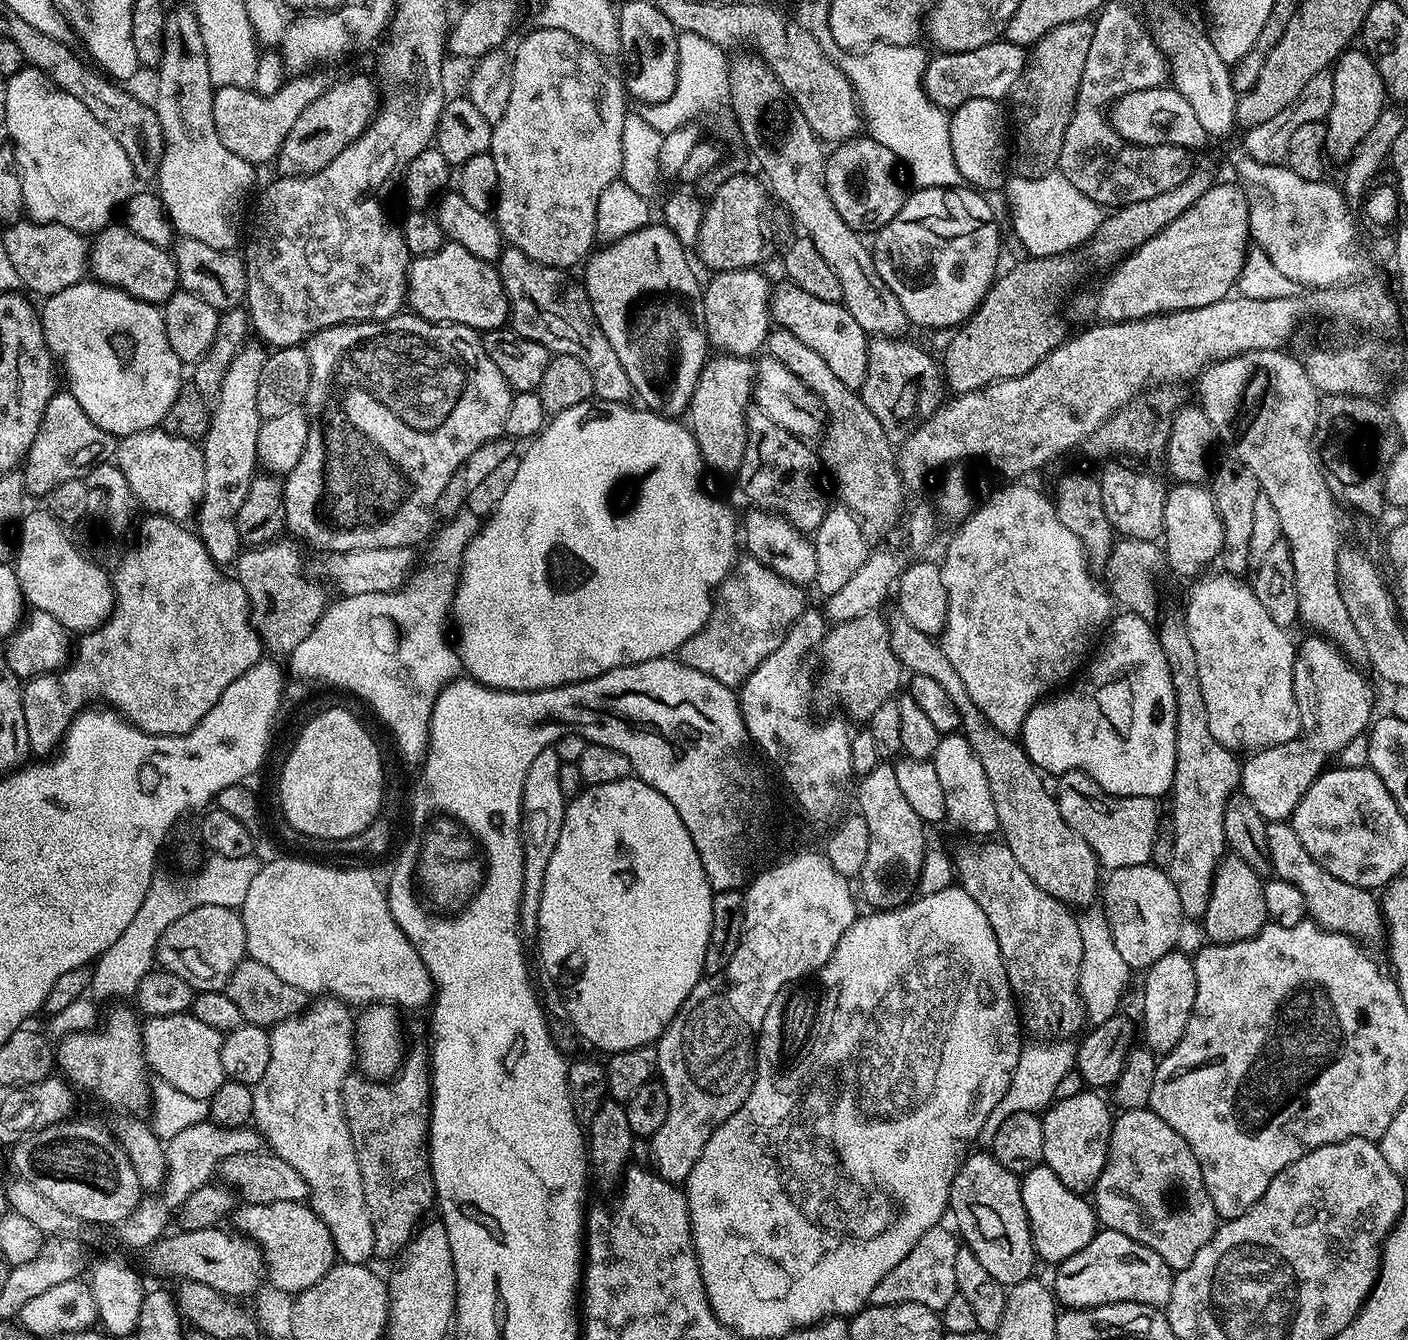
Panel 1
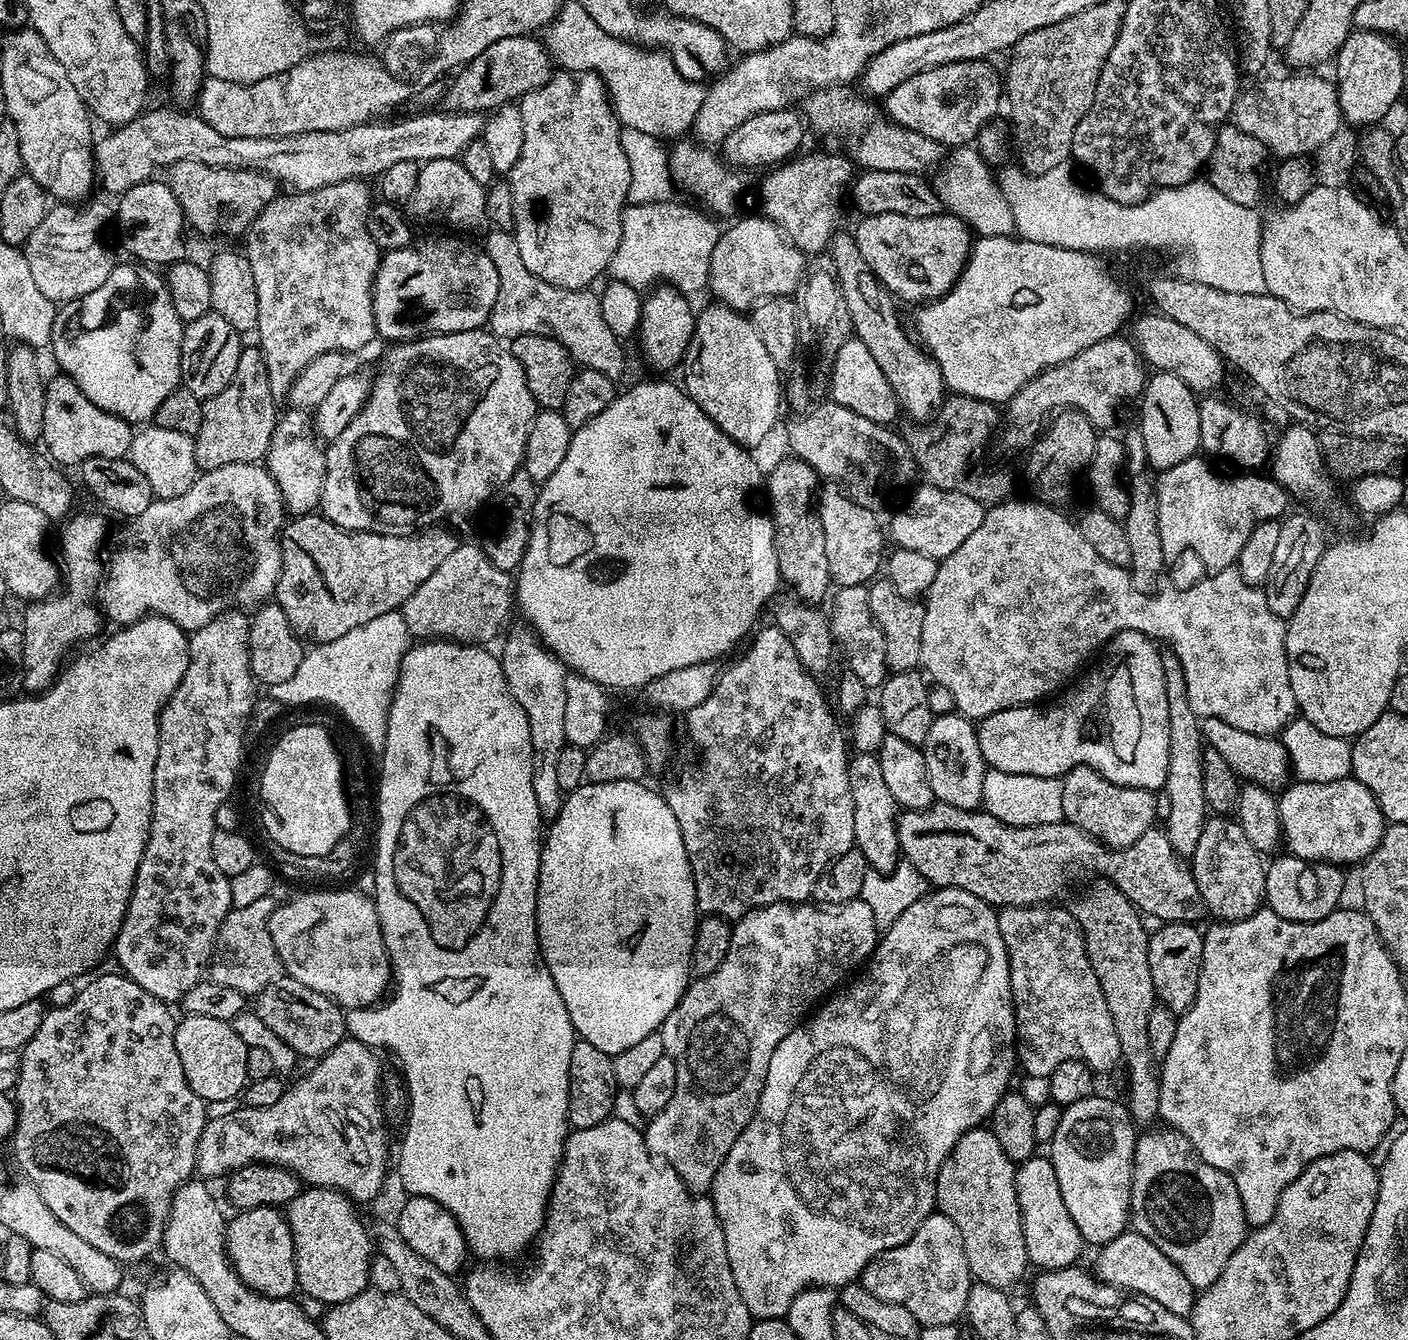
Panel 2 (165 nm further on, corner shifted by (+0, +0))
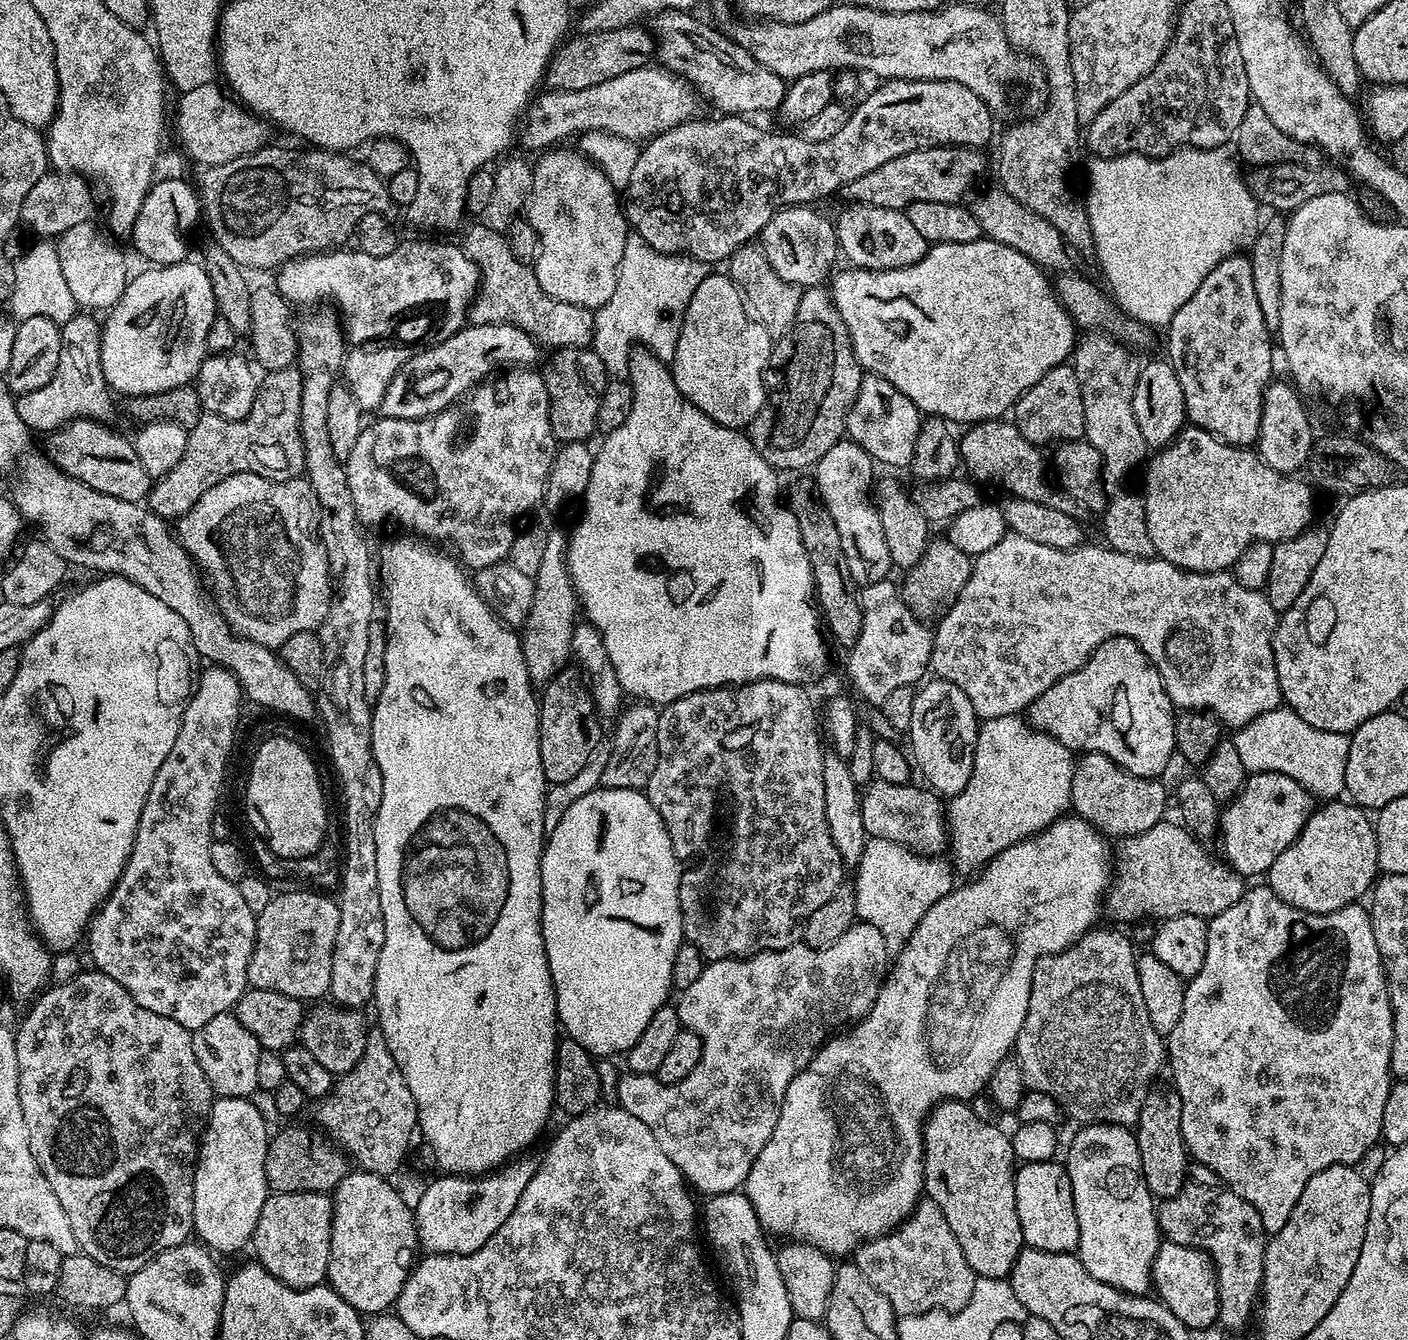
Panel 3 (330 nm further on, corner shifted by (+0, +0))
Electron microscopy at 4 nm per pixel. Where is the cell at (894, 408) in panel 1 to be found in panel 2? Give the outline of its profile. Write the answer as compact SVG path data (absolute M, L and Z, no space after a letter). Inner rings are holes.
M953 395L941 407L938 421L920 426L910 439L914 459L923 483L943 492L961 492L974 498L980 504L991 506L1001 504L1013 495L1012 476L1004 468L988 468L981 476L972 476L976 459L984 452L992 431L998 428L997 405L985 400L972 400L969 396ZM952 400L952 401L951 401ZM997 412L997 416L996 416ZM929 427L929 428L928 428Z

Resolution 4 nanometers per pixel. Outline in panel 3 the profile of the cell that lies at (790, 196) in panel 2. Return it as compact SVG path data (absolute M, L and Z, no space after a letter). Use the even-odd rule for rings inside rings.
M923 148L910 154L902 154L902 158L890 158L890 162L878 166L878 170L870 170L870 174L862 174L862 178L854 178L846 189L847 198L854 204L866 206L882 206L883 208L899 208L907 210L914 202L946 202L947 204L961 203L964 195L975 186L984 172L984 155L979 148Z

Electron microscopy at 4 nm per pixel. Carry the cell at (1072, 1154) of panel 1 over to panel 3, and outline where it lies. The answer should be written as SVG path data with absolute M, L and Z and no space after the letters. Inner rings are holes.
M1085 1124L1077 1127L1077 1129L1076 1137L1068 1144L1066 1167L1070 1178L1070 1186L1074 1190L1074 1214L1078 1214L1078 1255L1080 1261L1084 1263L1090 1274L1094 1274L1094 1278L1098 1278L1098 1282L1106 1282L1108 1286L1114 1286L1123 1292L1129 1292L1132 1296L1143 1296L1152 1288L1152 1263L1156 1257L1156 1251L1161 1246L1162 1233L1160 1223L1156 1220L1157 1205L1154 1203L1152 1191L1146 1186L1146 1178L1142 1174L1142 1158L1138 1154L1135 1131L1128 1126L1109 1124Z

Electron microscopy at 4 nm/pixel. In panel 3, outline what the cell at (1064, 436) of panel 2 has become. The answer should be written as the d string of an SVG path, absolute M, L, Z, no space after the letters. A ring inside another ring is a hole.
M1065 362L1054 366L1054 370L1046 370L1046 374L1042 374L1042 378L1038 378L1038 382L1034 382L1034 386L1030 386L1030 390L1018 398L1014 423L1017 430L1037 446L1059 446L1069 440L1081 439L1084 434L1084 411L1082 390L1075 367Z

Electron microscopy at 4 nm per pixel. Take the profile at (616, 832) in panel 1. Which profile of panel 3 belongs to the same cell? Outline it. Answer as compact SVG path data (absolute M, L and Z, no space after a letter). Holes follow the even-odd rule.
M595 788L562 814L554 834L544 841L540 933L554 982L558 1024L568 1031L567 1039L581 1044L594 1058L627 1054L650 1018L669 1003L674 954L685 943L680 909L681 867L658 810L640 790Z

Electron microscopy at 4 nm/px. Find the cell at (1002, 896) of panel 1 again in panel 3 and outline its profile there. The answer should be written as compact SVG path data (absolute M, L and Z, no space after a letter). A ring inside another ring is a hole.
M1100 928L1087 932L1082 939L1077 940L1075 944L1071 944L1066 950L1056 952L1052 956L1042 956L1040 961L1036 964L1036 969L1032 975L1032 985L1030 986L1030 1006L1026 1014L1026 1022L1022 1022L1022 1030L1018 1030L1018 1038L1016 1039L1016 1047L1014 1049L1014 1058L1022 1066L1022 1074L1024 1075L1024 1083L1031 1091L1041 1092L1042 1094L1050 1094L1050 1098L1054 1098L1060 1103L1061 1108L1069 1117L1080 1120L1081 1125L1085 1124L1109 1124L1109 1125L1135 1125L1140 1108L1144 1105L1144 1100L1147 1098L1150 1089L1153 1087L1152 1079L1159 1074L1160 1071L1165 1071L1166 1068L1166 1040L1158 1034L1158 1030L1154 1030L1154 1026L1150 1023L1150 1014L1146 1014L1146 1002L1142 1002L1142 986L1138 986L1138 970L1136 969L1136 957L1138 955L1137 949L1134 947L1131 939L1127 935L1124 936L1120 932L1115 932L1112 928Z

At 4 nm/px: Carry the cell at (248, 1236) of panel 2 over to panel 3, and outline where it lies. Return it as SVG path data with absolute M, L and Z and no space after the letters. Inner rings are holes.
M272 1192L258 1214L258 1226L250 1248L256 1251L255 1263L261 1264L278 1282L291 1288L314 1288L325 1283L330 1262L330 1230L332 1229L332 1197L322 1192Z

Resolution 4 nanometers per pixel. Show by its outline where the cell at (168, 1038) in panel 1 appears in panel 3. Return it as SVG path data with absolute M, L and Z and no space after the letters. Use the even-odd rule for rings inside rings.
M232 1012L218 1014L218 1018L210 1018L206 1026L192 1032L194 1042L194 1058L198 1058L198 1066L202 1066L202 1074L210 1082L213 1093L217 1097L243 1096L251 1097L258 1089L258 1054L262 1051L258 1038L250 1034Z

